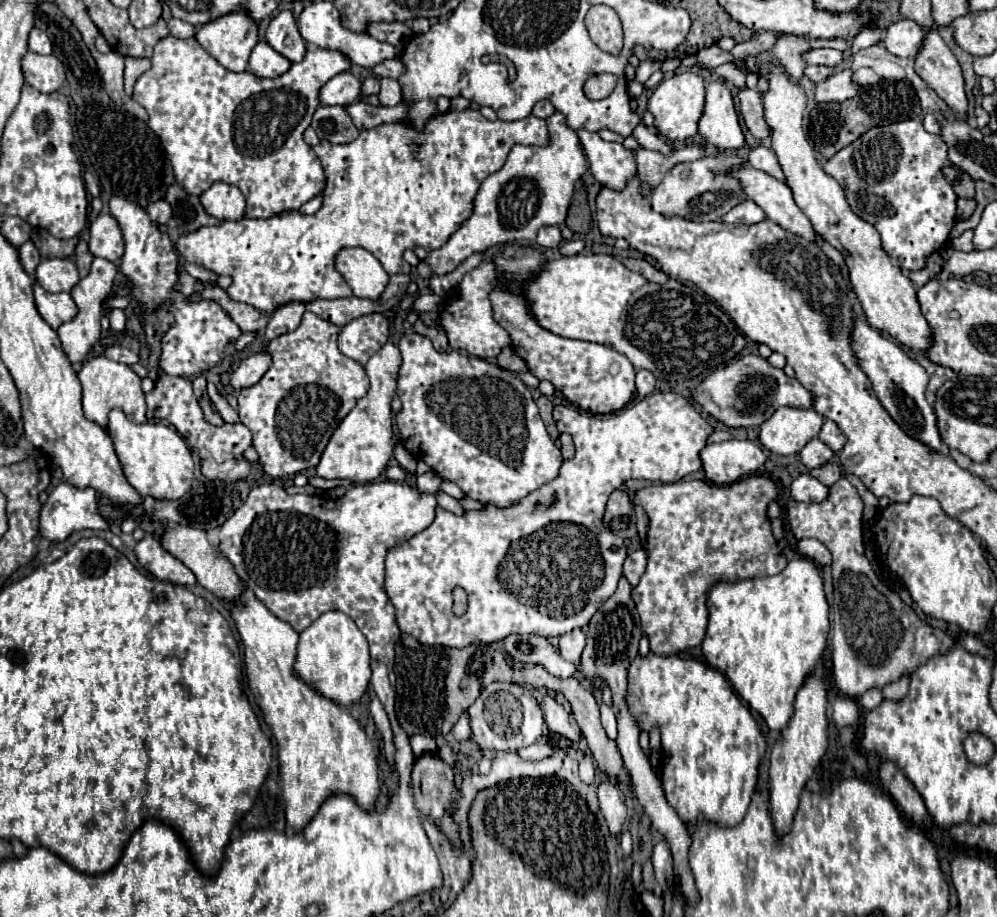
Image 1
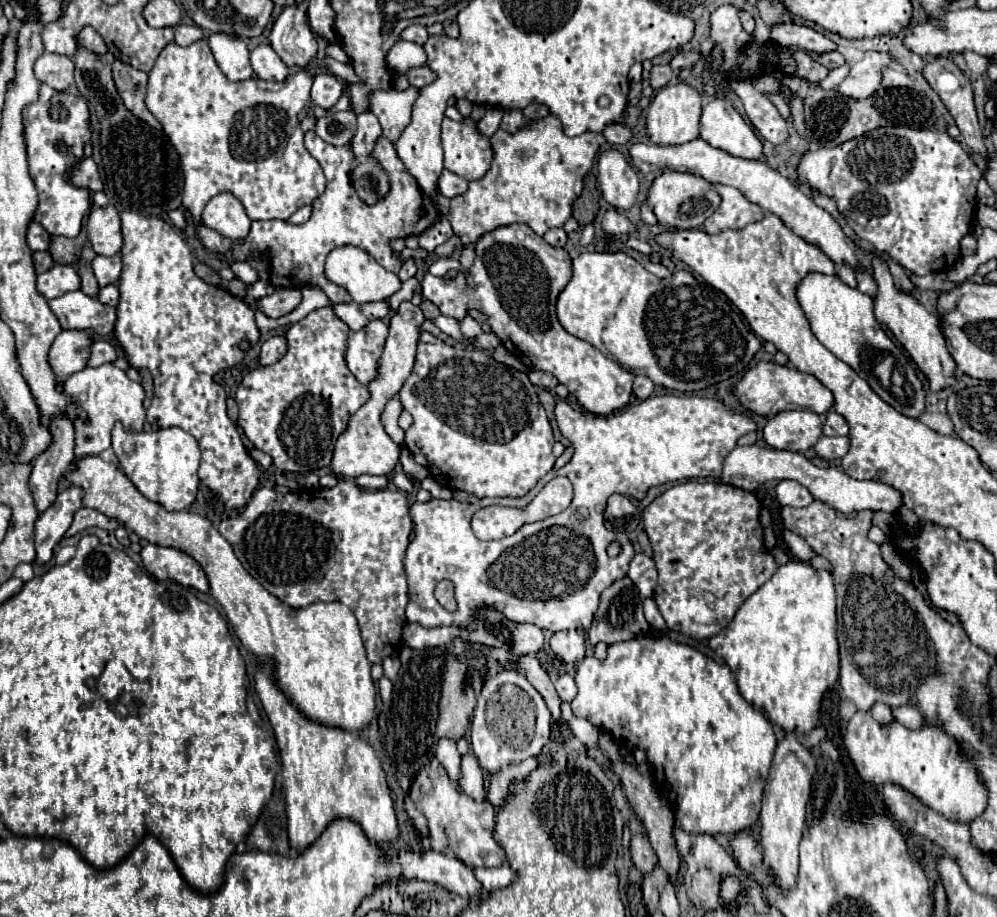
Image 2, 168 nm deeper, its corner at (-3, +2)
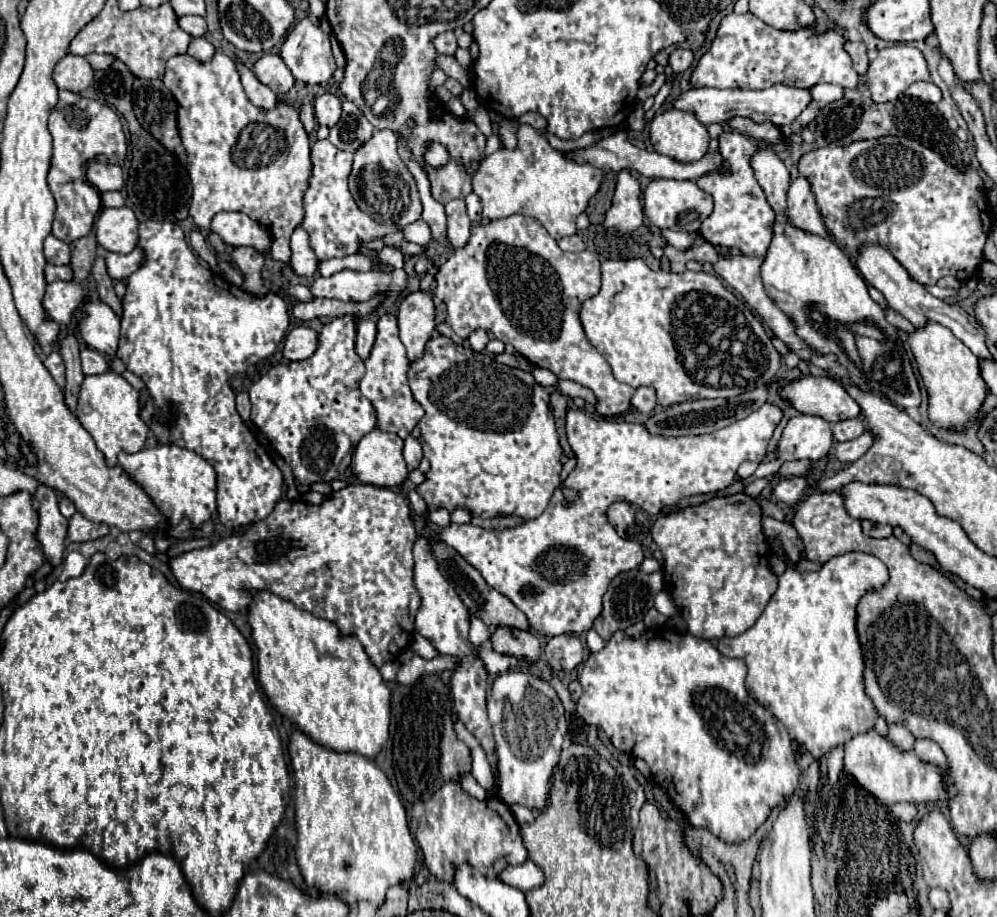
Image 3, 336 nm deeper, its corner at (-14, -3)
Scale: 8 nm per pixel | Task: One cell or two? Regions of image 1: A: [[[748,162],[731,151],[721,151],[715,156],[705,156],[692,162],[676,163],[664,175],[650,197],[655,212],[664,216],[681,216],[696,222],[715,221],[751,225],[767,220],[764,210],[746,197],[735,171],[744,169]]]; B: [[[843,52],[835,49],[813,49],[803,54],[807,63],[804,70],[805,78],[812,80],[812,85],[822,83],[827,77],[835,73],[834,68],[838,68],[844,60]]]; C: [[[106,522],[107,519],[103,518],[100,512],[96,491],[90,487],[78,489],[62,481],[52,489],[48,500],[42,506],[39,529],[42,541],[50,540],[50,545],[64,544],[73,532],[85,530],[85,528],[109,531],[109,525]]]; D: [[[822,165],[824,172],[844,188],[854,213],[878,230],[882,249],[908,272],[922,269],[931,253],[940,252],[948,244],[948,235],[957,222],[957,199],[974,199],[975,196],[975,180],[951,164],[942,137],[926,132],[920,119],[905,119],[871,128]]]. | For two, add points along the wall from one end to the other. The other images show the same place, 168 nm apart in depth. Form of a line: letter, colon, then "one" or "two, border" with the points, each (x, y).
A: two, border (747, 199), (735, 205), (721, 220)
B: two, border (807, 65), (825, 65), (833, 69)
C: one
D: two, border (950, 163), (947, 163), (940, 171), (957, 198)

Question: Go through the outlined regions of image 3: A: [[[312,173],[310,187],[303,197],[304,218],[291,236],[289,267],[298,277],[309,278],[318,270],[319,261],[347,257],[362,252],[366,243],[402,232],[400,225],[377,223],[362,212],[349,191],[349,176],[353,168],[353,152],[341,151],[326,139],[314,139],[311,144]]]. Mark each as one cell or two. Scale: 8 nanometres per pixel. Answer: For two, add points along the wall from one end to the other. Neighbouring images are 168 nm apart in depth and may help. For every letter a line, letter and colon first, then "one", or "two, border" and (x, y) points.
A: two, border (301, 225), (308, 234), (309, 247), (319, 260)

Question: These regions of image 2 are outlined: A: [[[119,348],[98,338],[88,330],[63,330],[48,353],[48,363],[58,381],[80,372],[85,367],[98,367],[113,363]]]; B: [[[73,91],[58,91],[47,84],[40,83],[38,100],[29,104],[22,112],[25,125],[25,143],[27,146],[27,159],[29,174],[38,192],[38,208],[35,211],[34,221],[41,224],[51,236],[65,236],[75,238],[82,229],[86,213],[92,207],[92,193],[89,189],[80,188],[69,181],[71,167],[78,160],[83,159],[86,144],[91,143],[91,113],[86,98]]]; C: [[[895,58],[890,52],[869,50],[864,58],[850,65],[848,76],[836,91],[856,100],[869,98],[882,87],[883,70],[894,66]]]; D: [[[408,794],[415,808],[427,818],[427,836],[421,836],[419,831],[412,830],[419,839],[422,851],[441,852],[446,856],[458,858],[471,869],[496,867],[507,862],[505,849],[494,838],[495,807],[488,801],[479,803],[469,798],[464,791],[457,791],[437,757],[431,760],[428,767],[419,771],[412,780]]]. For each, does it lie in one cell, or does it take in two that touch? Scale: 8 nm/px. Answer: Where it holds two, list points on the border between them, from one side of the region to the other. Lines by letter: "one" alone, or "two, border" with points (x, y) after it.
A: two, border (95, 336), (88, 348), (87, 366)
B: one
C: one
D: one

